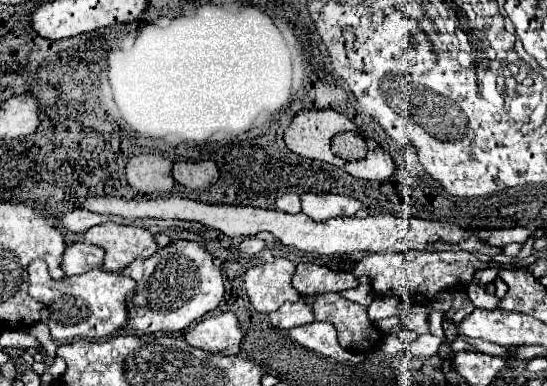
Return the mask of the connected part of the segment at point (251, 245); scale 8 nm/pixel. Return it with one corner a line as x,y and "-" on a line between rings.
245,238
243,242
241,242
241,250
243,252
249,252
249,254
255,254
255,252
259,252
259,250
263,250
263,246
265,246
265,242
263,240
259,240
259,238

